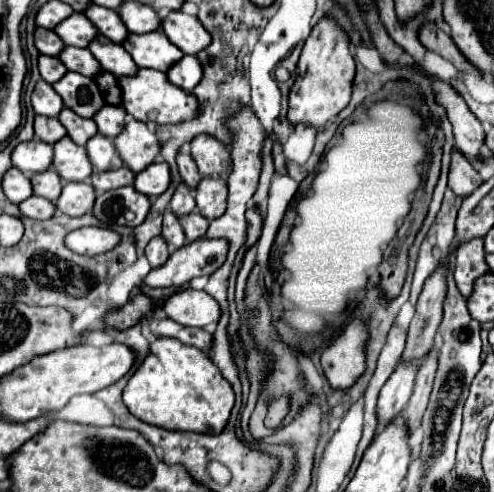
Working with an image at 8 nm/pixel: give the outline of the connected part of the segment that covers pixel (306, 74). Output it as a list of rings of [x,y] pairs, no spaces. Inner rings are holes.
[[[319,22],[311,30],[297,62],[297,80],[289,92],[287,120],[291,122],[291,126],[307,124],[321,130],[348,105],[351,99],[351,82],[355,76],[355,60],[349,54],[347,44],[349,38],[335,24],[321,26]]]

